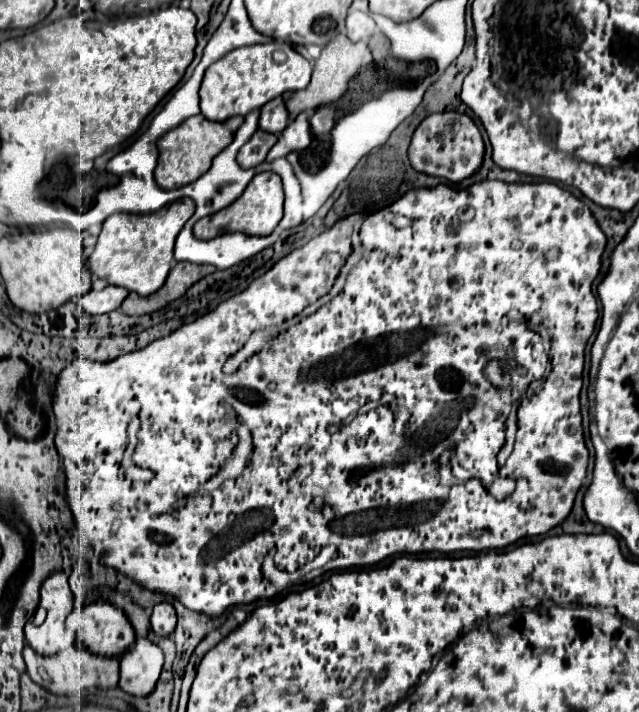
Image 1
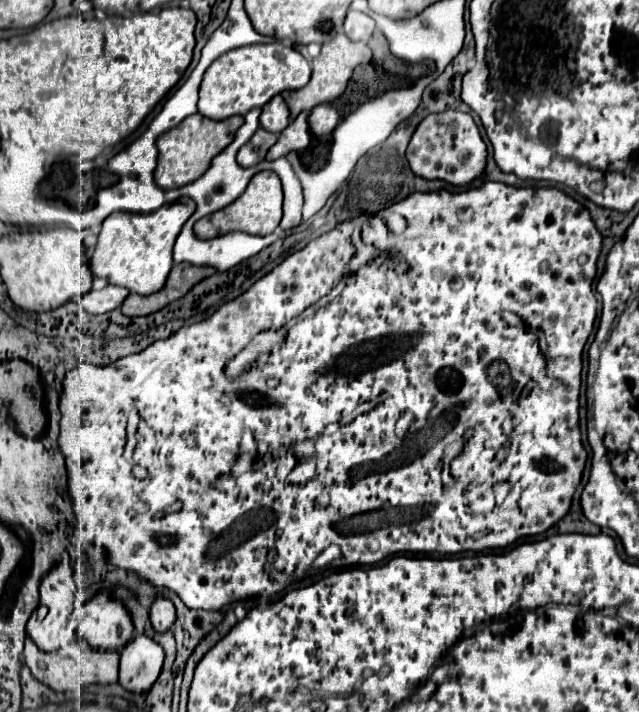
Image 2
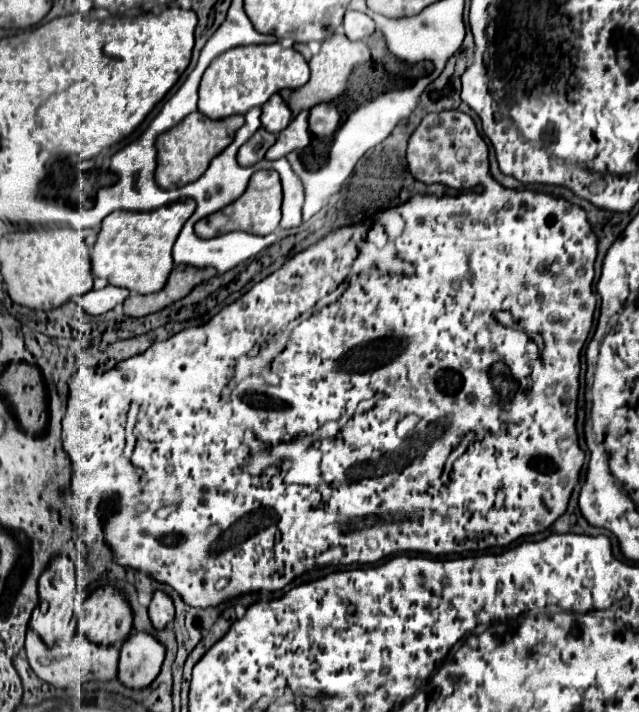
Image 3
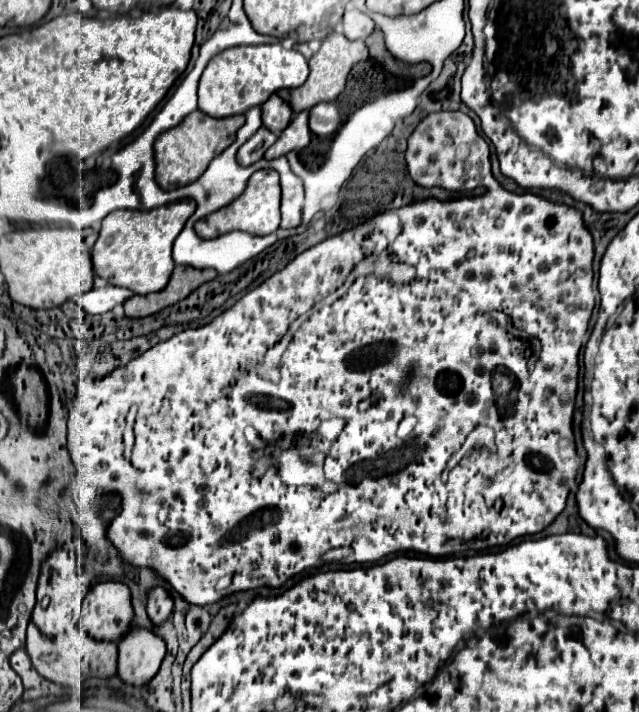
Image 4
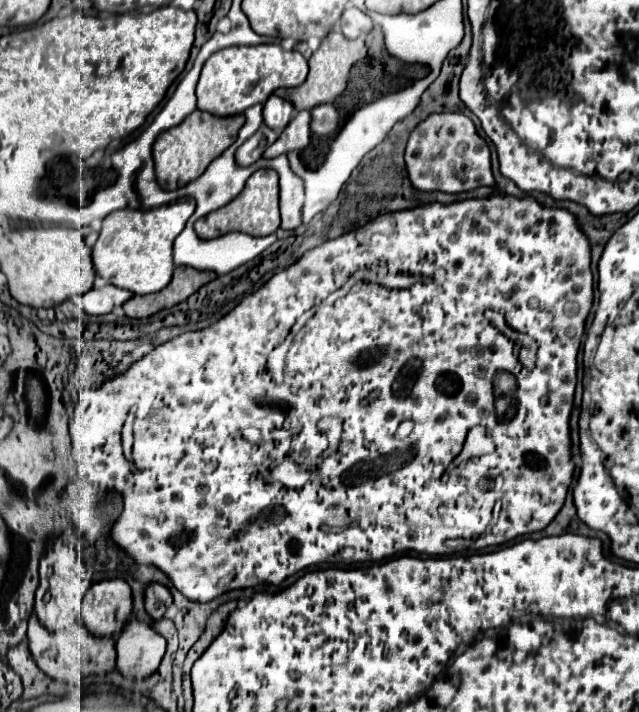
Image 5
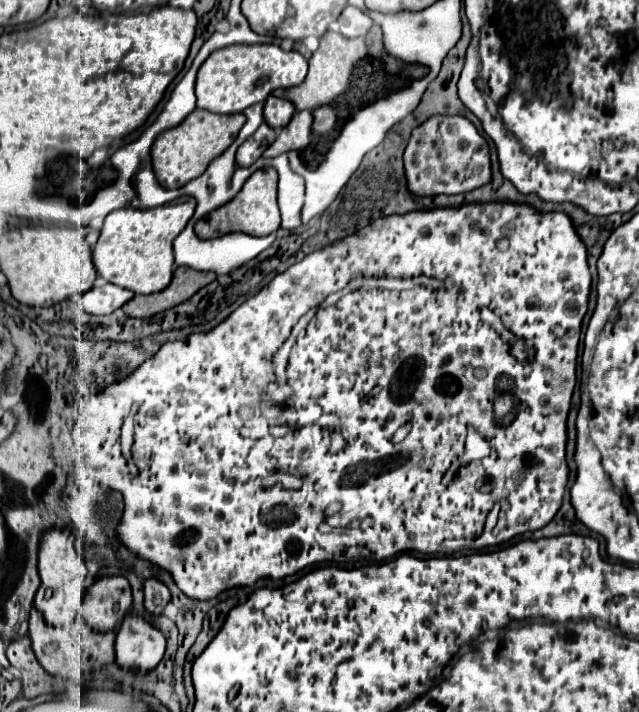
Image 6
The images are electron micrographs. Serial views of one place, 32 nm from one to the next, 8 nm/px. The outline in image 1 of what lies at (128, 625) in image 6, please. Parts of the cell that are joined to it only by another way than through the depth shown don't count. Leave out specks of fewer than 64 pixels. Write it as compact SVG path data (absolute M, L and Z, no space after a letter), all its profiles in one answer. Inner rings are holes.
M138 638L120 658L120 688L132 696L148 696L156 688L164 664L162 650L146 638Z

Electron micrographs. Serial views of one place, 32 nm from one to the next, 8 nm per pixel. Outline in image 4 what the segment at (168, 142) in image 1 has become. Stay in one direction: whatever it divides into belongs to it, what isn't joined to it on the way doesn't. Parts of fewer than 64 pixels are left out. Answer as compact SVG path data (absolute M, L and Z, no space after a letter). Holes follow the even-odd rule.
M196 110L188 114L178 126L162 132L156 138L156 182L162 188L186 186L200 178L208 168L210 160L224 152L236 136L236 130L244 124L244 116L228 116L228 118L210 118L204 112Z

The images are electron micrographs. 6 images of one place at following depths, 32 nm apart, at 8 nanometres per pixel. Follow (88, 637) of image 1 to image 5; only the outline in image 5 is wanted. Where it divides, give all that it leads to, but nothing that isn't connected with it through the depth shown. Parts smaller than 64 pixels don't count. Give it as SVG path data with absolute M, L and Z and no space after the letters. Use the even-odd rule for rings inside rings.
M102 580L86 592L82 602L82 624L94 636L118 636L132 616L130 586L120 580Z

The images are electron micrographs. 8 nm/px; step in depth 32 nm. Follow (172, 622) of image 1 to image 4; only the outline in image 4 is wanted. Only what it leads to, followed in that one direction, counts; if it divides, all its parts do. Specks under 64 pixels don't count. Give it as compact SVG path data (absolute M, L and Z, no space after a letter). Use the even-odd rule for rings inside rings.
M164 588L150 590L146 610L148 610L148 616L154 622L154 626L160 626L160 624L164 624L164 620L170 620L172 608L174 608L174 602Z

